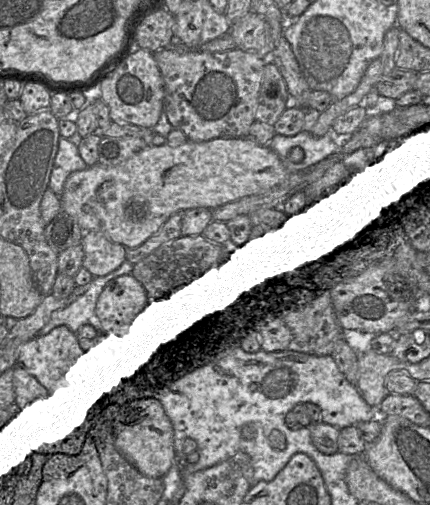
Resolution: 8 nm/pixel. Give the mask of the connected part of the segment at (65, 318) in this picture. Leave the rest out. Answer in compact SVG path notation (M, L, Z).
M128 261L115 271L103 277L94 277L88 290L80 297L78 297L72 304L65 309L55 312L49 322L37 333L36 336L45 336L53 329L64 326L69 328L75 335L77 335L81 327L90 325L97 332L97 335L102 337L102 326L96 315L96 304L102 291L113 280L123 275L132 274L134 265Z

